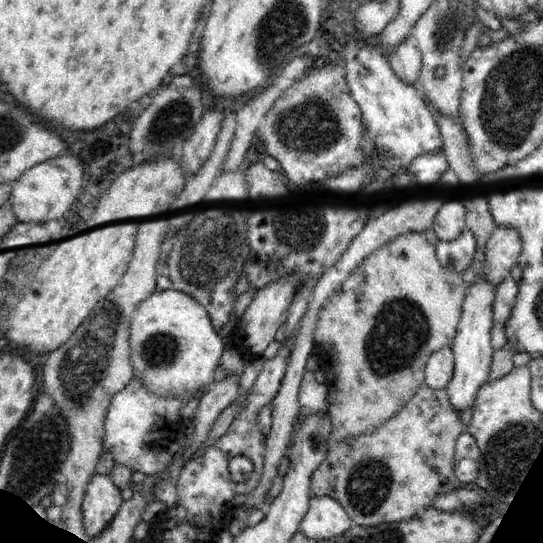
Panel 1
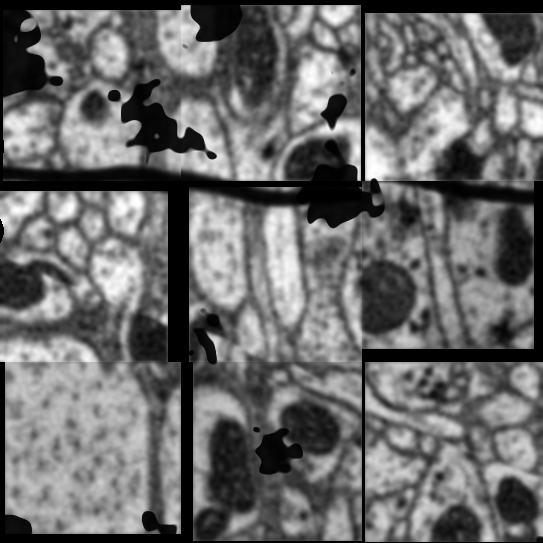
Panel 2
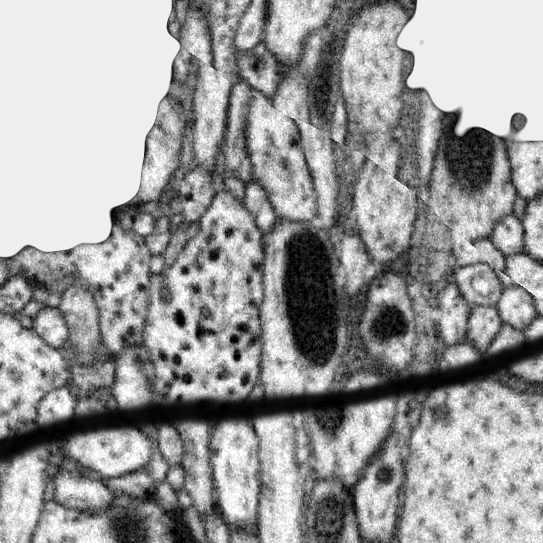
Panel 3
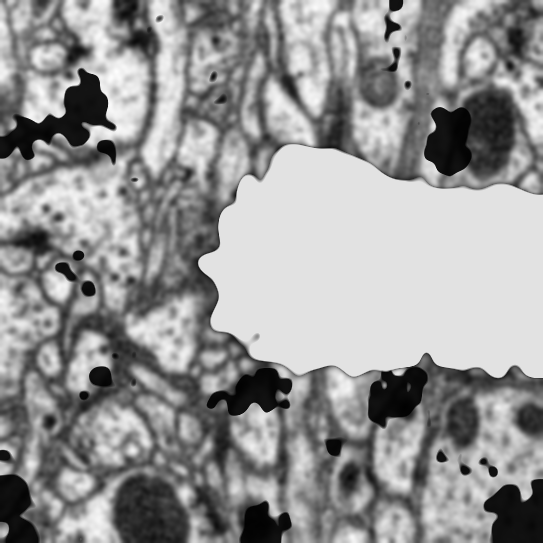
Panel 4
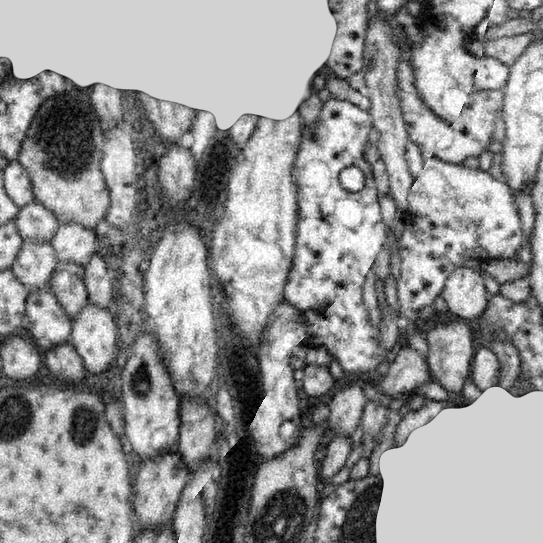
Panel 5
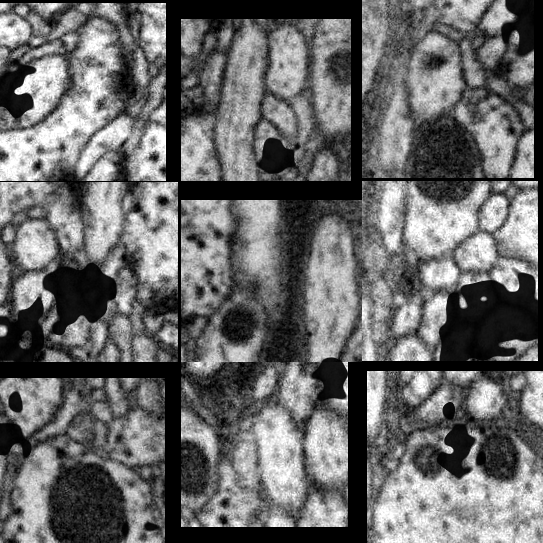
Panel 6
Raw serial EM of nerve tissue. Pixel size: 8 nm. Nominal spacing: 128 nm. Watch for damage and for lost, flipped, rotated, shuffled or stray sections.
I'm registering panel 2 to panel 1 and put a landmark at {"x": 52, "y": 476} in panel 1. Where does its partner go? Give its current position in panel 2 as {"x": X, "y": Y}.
{"x": 274, "y": 14}

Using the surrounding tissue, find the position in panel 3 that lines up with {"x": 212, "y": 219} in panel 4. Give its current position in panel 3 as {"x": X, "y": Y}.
{"x": 215, "y": 275}

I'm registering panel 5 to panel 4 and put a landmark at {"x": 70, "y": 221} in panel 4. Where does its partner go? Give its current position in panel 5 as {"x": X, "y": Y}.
{"x": 464, "y": 237}

